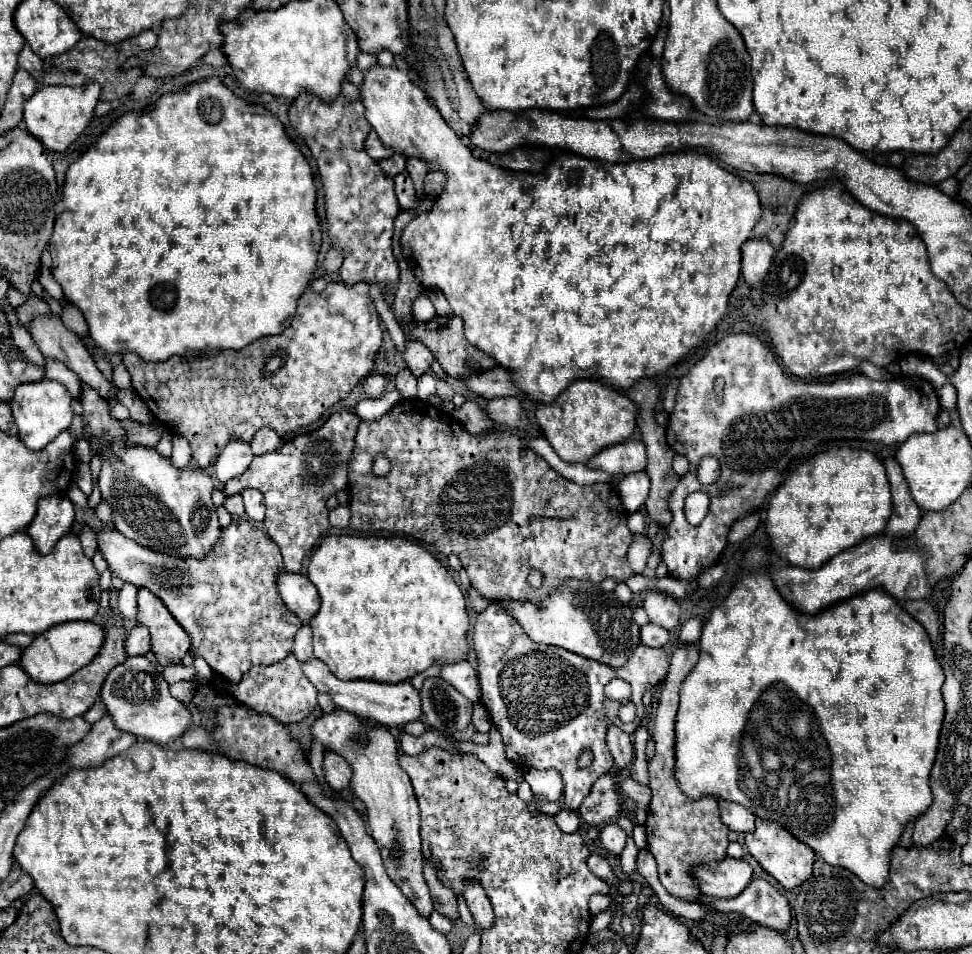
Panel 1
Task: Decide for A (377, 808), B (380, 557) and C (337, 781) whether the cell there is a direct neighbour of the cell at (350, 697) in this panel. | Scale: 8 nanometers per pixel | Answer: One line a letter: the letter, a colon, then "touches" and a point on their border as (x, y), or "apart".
A: touches (351, 712)
B: touches (356, 679)
C: apart

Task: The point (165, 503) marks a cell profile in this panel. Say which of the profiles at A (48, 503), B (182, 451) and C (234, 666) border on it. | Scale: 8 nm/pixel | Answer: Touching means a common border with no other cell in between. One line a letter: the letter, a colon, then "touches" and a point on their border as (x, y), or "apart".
A: apart
B: touches (176, 465)
C: touches (166, 552)

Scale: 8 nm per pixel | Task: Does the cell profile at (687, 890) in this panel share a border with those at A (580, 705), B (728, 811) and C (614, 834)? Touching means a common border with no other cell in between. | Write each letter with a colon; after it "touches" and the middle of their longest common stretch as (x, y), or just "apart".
A: touches (668, 668)
B: touches (720, 816)
C: apart

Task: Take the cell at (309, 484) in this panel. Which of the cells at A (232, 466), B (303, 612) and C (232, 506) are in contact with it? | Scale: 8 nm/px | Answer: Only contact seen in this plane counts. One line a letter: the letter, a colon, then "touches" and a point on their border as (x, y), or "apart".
A: touches (240, 475)
B: touches (293, 572)
C: touches (233, 494)

